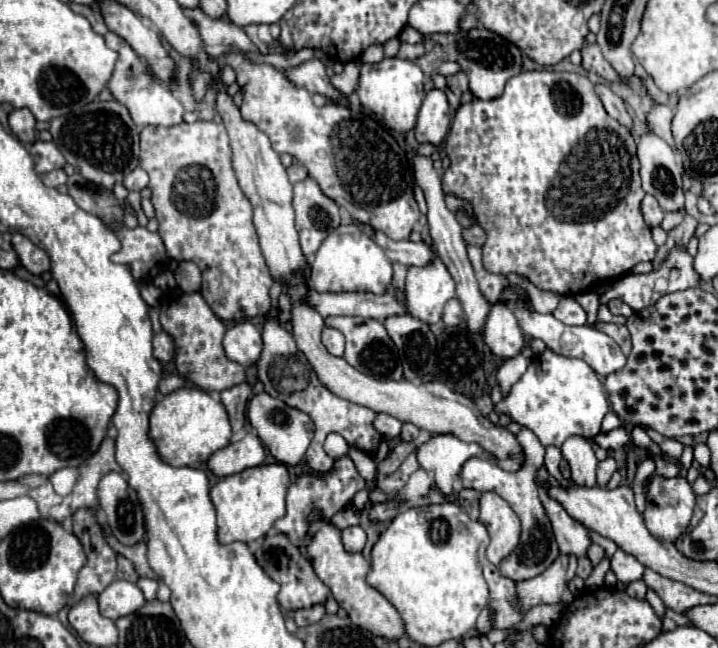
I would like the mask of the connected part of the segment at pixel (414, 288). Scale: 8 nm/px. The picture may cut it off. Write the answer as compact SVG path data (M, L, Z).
M436 258L430 266L408 268L404 292L408 312L424 324L436 324L442 320L444 304L456 296L456 284L442 260Z

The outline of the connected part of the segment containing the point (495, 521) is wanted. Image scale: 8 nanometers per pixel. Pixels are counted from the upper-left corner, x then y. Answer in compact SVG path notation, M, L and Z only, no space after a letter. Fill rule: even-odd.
M484 492L480 496L480 522L490 534L486 558L498 566L520 540L520 520L496 492Z

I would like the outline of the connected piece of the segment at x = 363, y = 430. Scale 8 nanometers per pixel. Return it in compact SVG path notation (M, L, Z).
M312 370L312 378L310 378L310 384L308 384L306 390L296 392L292 396L282 396L282 400L286 402L287 406L308 412L308 415L310 415L315 424L314 438L311 441L308 452L306 452L306 462L312 468L312 472L316 472L316 474L328 474L334 467L333 459L322 448L322 444L324 444L324 440L326 440L326 436L330 432L338 432L352 448L358 448L358 450L362 450L368 456L372 456L378 450L378 444L382 442L382 436L372 426L372 420L376 416L374 410L364 408L364 406L358 406L358 404L352 404L352 402L348 402L348 400L332 394L326 386L320 384L320 380L314 374L314 370Z

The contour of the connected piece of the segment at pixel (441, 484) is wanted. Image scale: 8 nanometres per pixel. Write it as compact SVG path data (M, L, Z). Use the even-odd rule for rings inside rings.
M436 434L416 450L420 468L434 476L434 484L446 496L452 494L454 482L460 478L462 464L480 454L494 458L480 444L466 444L450 434Z

